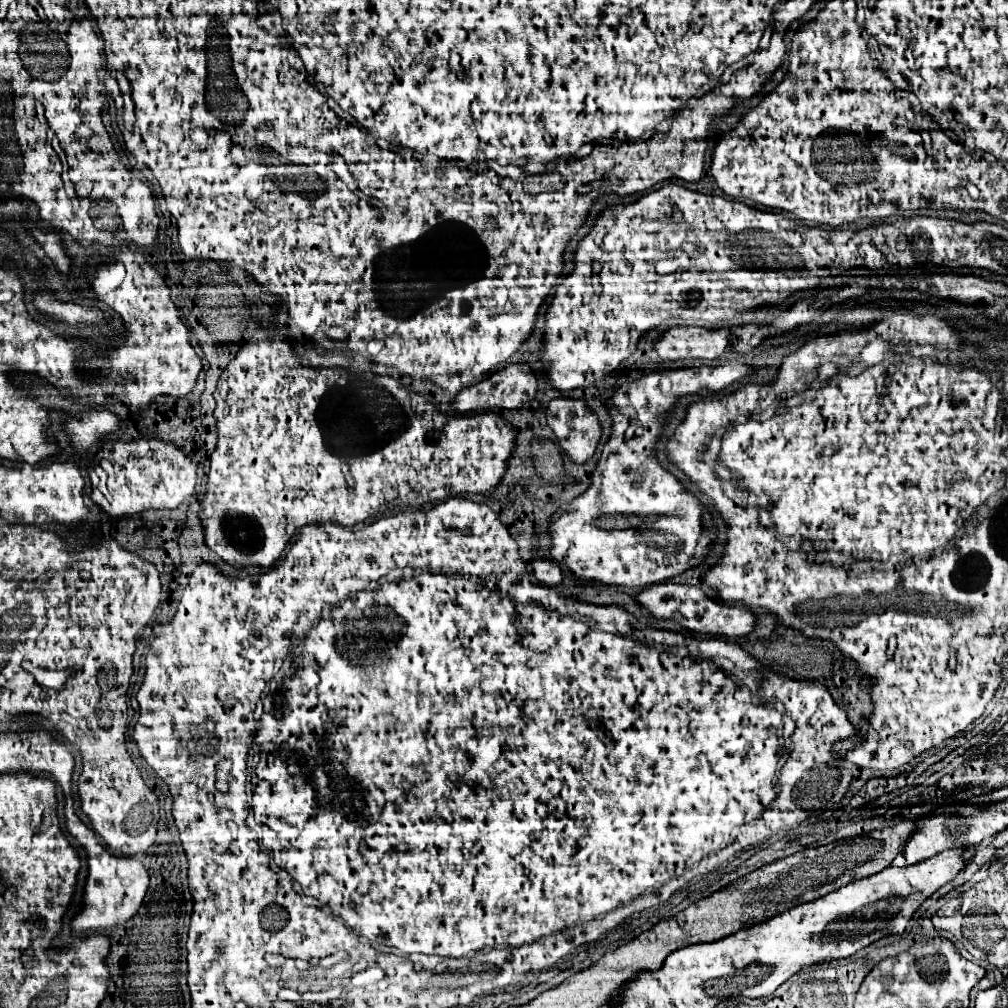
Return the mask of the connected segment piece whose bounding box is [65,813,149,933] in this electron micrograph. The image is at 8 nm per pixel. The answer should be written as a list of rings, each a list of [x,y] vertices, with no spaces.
[[[65,813],[65,817],[67,817],[67,829],[71,837],[77,843],[81,843],[81,847],[87,851],[87,861],[89,861],[89,877],[87,877],[85,895],[83,895],[83,909],[71,921],[73,931],[75,933],[83,933],[89,929],[101,931],[113,925],[123,925],[125,921],[133,919],[133,915],[143,905],[143,899],[149,887],[149,871],[137,859],[115,857],[113,853],[109,853],[103,847],[99,835],[91,827],[87,827],[75,813]]]

